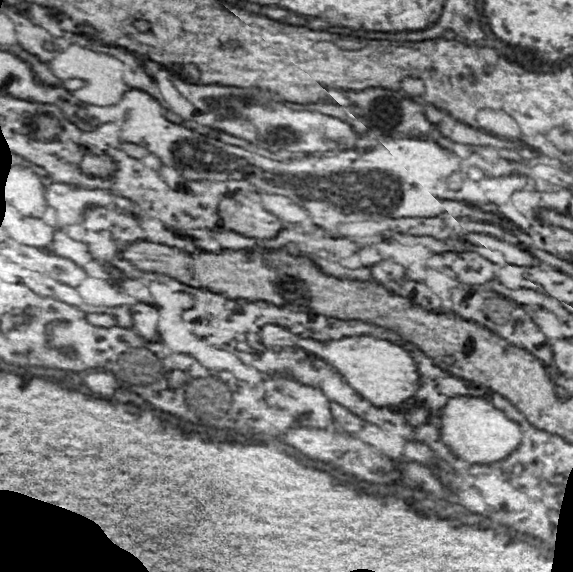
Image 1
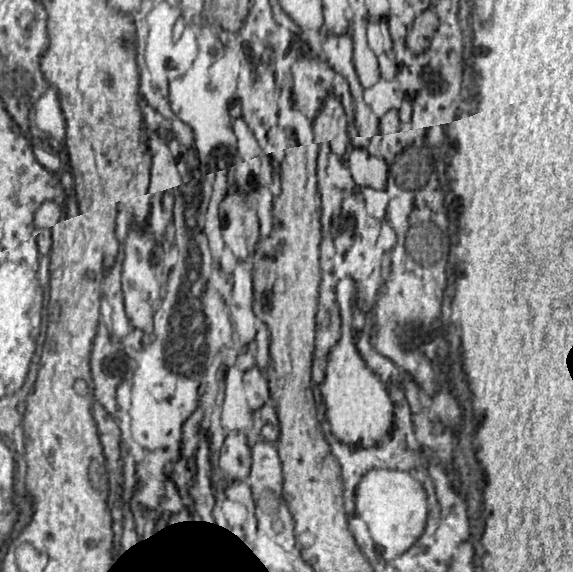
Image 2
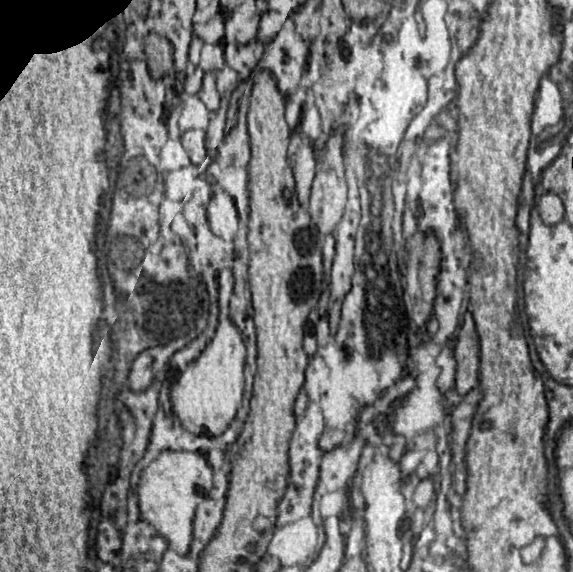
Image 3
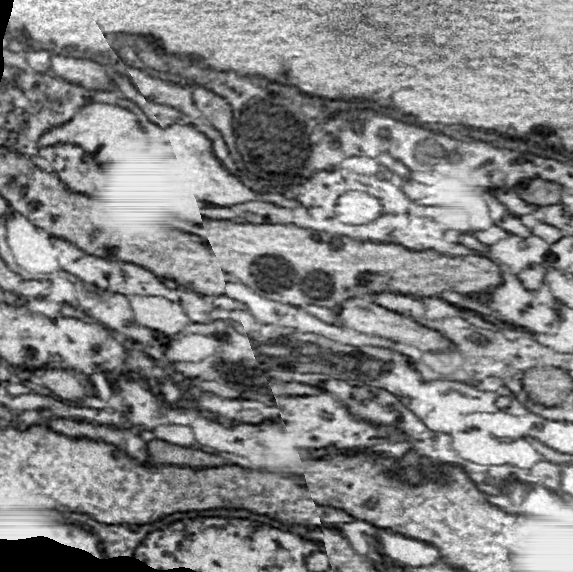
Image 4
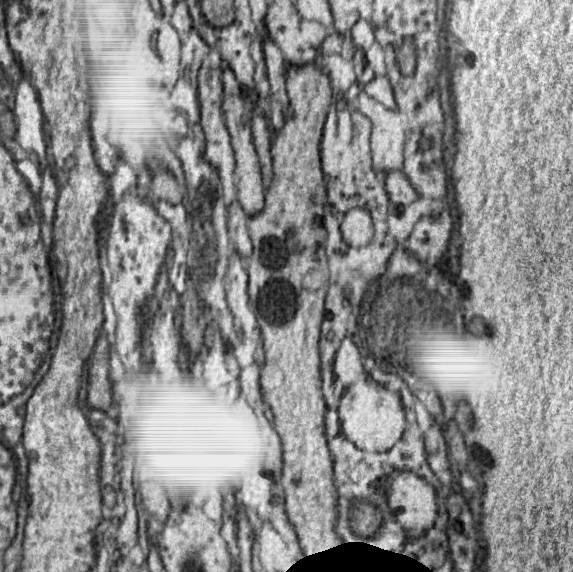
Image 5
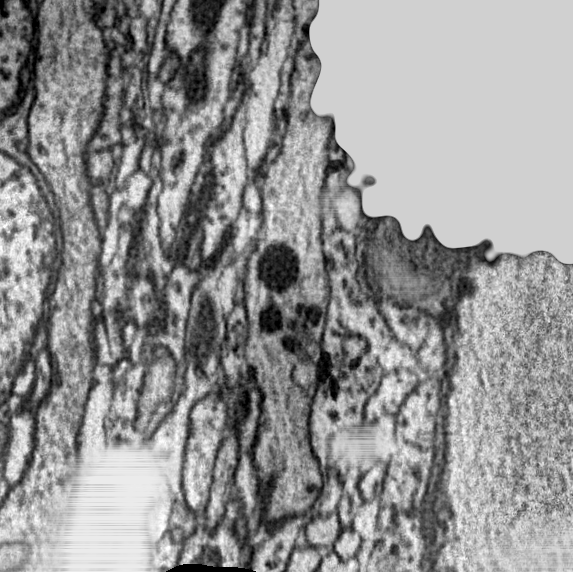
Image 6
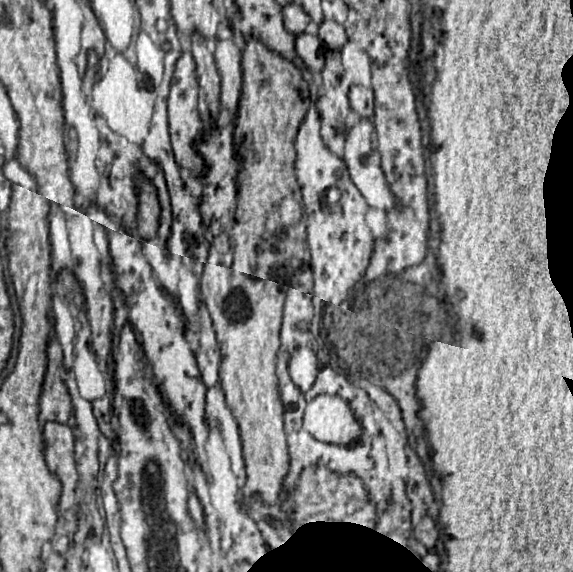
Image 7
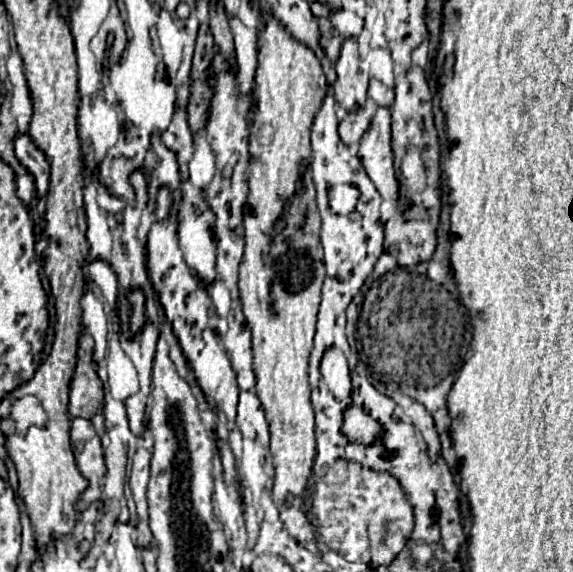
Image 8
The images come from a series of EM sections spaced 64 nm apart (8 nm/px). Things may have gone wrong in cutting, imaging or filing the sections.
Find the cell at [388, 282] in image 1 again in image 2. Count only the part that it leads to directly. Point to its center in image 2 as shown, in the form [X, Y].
[254, 385]

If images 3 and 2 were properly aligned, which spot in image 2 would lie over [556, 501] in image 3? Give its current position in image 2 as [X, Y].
[9, 517]

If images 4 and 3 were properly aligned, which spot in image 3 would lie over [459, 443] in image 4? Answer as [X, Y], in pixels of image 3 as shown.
[436, 73]

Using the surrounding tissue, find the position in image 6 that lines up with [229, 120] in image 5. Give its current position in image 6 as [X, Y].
[222, 449]

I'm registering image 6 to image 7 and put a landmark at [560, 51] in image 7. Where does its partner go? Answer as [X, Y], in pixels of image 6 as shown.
[570, 534]

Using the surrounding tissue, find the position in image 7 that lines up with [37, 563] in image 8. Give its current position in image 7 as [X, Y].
[9, 571]

